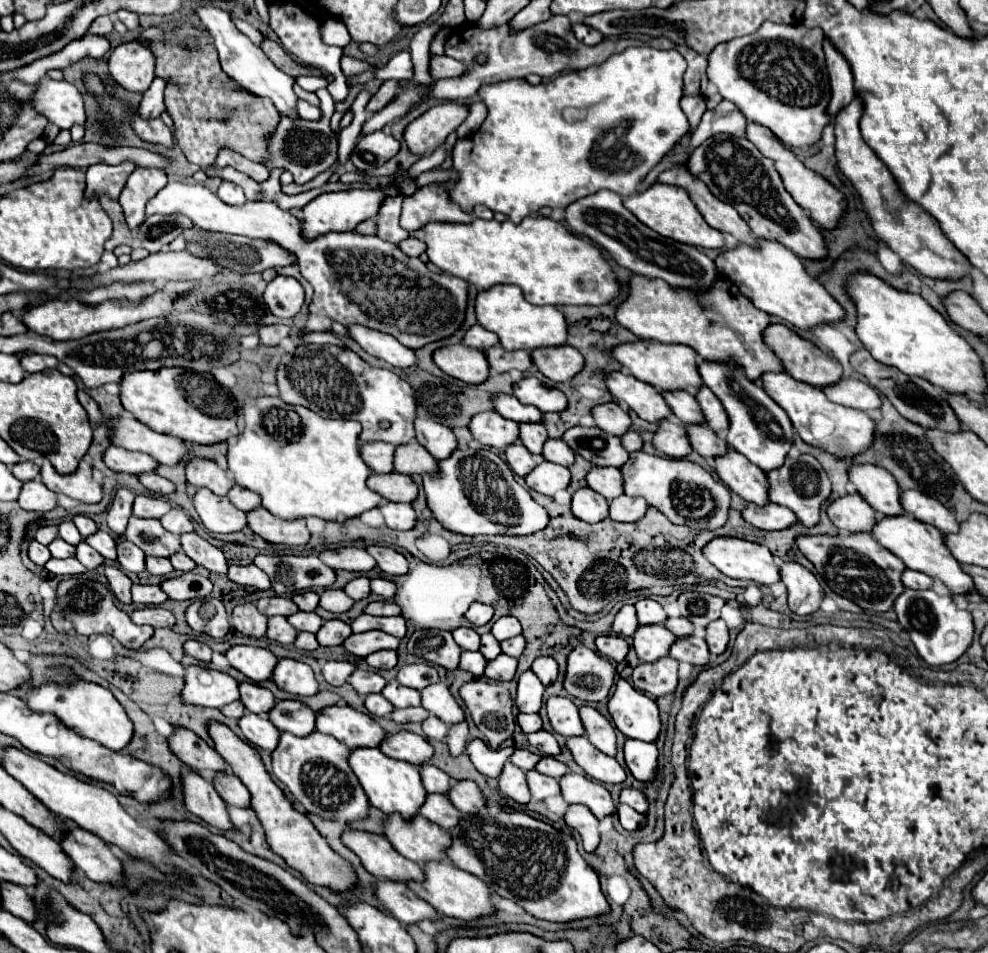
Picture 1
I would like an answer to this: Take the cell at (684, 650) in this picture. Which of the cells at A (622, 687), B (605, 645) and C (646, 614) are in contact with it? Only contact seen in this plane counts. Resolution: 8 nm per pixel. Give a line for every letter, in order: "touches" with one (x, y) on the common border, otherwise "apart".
A: apart
B: apart
C: apart

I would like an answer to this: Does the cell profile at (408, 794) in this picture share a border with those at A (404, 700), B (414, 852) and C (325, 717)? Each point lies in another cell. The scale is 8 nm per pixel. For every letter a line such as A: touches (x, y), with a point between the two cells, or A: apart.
A: apart
B: touches (402, 817)
C: touches (365, 747)

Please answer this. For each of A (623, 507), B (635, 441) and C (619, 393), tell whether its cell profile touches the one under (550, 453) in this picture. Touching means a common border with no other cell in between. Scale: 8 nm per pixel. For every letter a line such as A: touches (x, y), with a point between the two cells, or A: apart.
A: apart
B: apart
C: apart

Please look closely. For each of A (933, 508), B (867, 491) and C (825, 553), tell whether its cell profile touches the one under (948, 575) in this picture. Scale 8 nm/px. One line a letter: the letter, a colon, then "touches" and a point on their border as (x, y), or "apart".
A: touches (925, 522)
B: touches (891, 516)
C: touches (888, 550)

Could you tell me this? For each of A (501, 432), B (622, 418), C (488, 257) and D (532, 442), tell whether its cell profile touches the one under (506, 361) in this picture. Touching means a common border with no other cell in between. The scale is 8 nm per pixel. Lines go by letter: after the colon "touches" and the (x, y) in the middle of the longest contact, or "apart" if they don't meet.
A: apart
B: apart
C: apart
D: apart

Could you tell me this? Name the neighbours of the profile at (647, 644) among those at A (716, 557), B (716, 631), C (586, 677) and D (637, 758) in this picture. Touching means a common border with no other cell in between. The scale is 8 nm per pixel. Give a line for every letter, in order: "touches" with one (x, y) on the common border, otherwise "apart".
A: apart
B: apart
C: apart
D: apart

